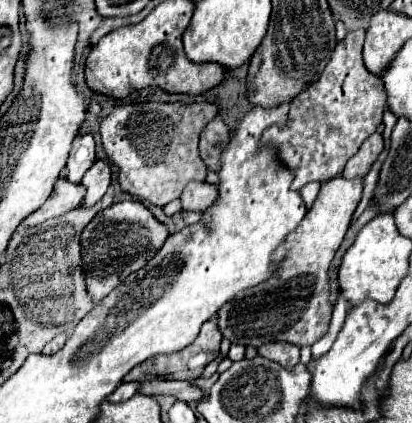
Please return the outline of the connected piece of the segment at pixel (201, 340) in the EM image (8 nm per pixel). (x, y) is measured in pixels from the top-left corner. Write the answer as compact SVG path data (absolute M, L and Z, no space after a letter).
M210 318L202 324L202 330L192 346L186 346L184 350L168 356L154 358L150 374L164 380L194 380L202 376L204 368L218 356L220 340L220 328L216 320Z

